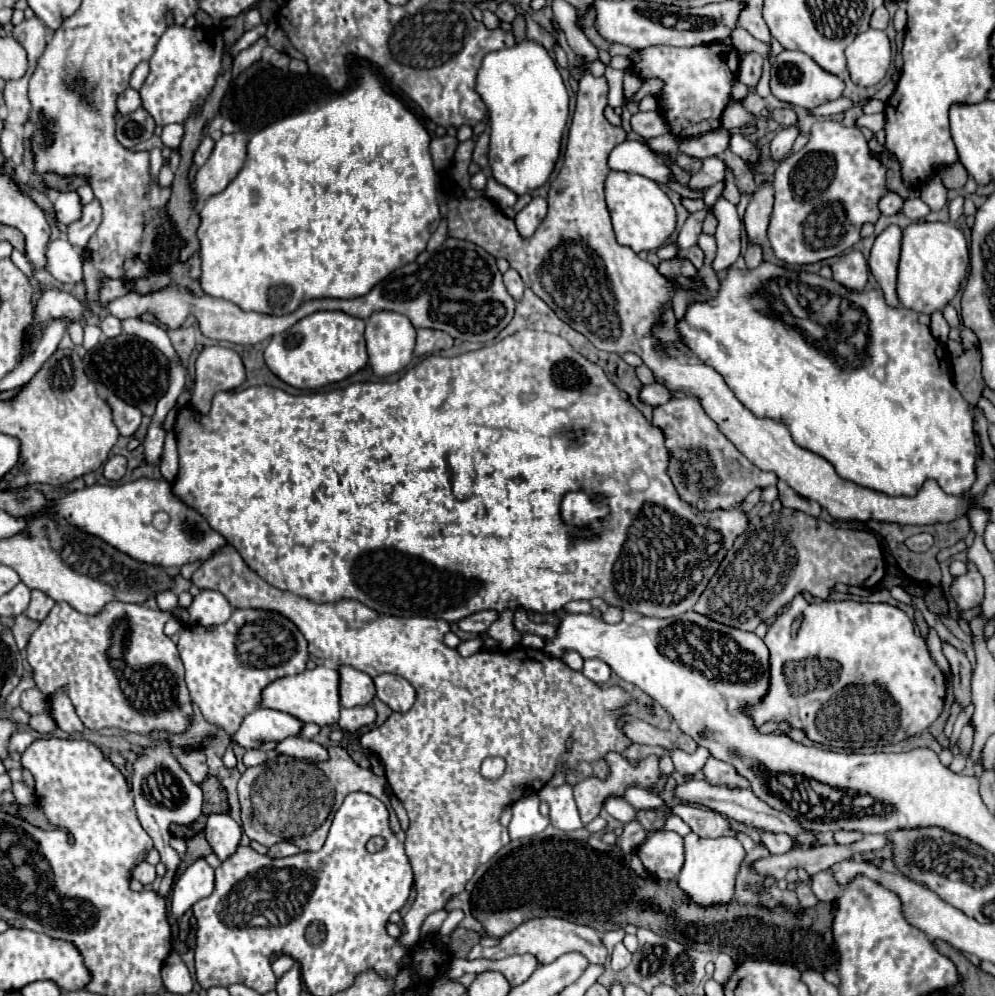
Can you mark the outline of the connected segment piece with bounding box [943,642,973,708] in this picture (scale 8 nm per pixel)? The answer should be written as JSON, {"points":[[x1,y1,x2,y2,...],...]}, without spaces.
{"points":[[943,642,943,654,951,664,951,674,953,674,953,692,955,700,961,708,971,704,971,662,963,652,953,648,951,644]]}

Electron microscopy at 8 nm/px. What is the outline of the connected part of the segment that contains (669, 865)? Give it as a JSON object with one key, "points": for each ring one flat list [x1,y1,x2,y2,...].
{"points":[[655,832,637,850,643,866,657,880,675,880,683,868,683,838,677,832]]}

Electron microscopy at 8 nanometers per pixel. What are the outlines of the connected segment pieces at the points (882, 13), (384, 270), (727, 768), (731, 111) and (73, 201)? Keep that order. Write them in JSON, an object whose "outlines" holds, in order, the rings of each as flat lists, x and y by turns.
{"outlines":[[[881,6,881,8,877,8,877,10,873,12,873,16,871,16,871,28,885,30,887,24,889,24,889,14,887,14,887,10]],[[359,66,359,78,353,90,333,98,311,104,305,112,287,116,263,130,259,130,247,146,247,160,237,178,219,194,211,196,201,210,201,226,197,230,201,244,201,288,215,298,227,298,243,310,263,314,289,314,311,298,355,298,365,296,377,282,389,276,393,270,409,264,425,250,427,240,441,222,437,204,437,172,431,162,429,134,421,120,403,104,400,97,389,92,379,76,369,66]],[[709,756,709,760,705,762,703,776,709,784,715,784,715,786,723,784,729,788,749,788,749,782,743,776,739,776,731,764,721,762,713,756]],[[736,101,735,105,723,112,721,123,725,129,739,128,750,122,755,117,748,113,742,106,740,101]],[[63,192,63,194,59,194,57,200,55,200,55,216,57,216,57,222,67,226,67,224,79,220,81,208,83,206,79,202,77,192]]]}

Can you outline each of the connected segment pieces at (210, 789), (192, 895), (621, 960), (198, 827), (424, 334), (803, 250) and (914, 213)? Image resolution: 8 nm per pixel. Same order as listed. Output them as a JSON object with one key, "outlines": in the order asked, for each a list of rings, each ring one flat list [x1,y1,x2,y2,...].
{"outlines":[[[209,776,207,782,201,784,203,792,205,792,205,810,207,812,221,812,227,814,229,812,229,804,227,804,227,792,221,786,221,782,213,776]],[[195,860,183,876,175,882,171,894,171,912,181,918,195,902,207,898,213,892,213,868,203,860]],[[617,944,615,950,613,950,613,954,611,954,611,968,613,970,621,970,629,962,631,962,631,952,623,944]],[[203,818,197,820,197,822,191,824,191,826,177,826,177,828,171,828,171,834,177,836,177,838,191,838,191,836,195,836,195,834,201,832,201,830,203,830]],[[419,328,417,330,417,346,415,346,415,356,423,356,423,354,431,354,437,350,437,338,433,330,425,330]],[[819,120,819,122,815,122,813,128,811,128,809,142,799,152,793,152,787,158,779,160,777,162,777,170,773,174,775,176,775,182,777,182,775,184,775,206,773,206,773,212,771,212,771,220,769,220,769,228,767,228,767,238,769,238,769,244,771,244,773,252,775,252,775,256,779,260,783,260,783,262,789,262,789,264,813,264,813,262,821,262,821,260,827,260,827,258,841,256,845,250,853,248,861,240,861,236,859,236,861,226,867,224,867,222,875,224,879,220,879,216,881,216,881,212,879,212,879,200,885,194,889,194,885,174,887,174,887,166,881,164,881,160,873,156,867,140,863,136,863,132,859,130,859,126,843,126,837,120]],[[909,198,905,200,905,206,903,206,903,214,909,216,911,220,919,220,919,218,925,218,929,214,929,206,921,200,921,198]]]}

